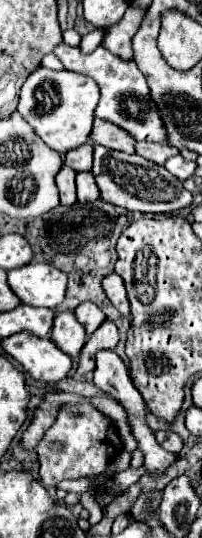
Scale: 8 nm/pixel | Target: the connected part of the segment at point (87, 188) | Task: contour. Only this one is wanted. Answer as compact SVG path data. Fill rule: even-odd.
M78 172L76 174L76 188L78 188L78 202L88 204L98 200L98 186L94 182L92 172Z

